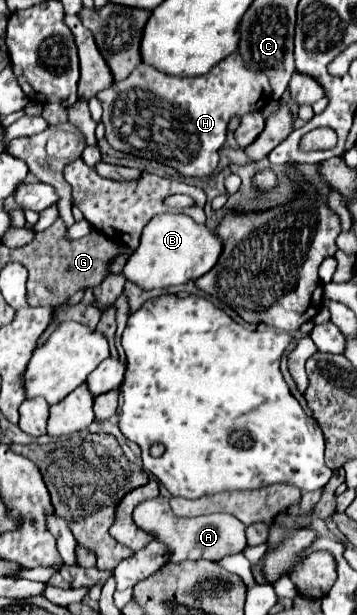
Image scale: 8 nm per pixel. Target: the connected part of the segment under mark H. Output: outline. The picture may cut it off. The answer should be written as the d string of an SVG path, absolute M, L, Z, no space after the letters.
M237 52L223 58L213 70L205 76L193 78L175 78L153 70L151 66L139 64L125 80L111 84L107 90L97 94L103 106L103 126L105 138L111 148L133 154L139 158L155 160L165 166L175 168L183 176L203 178L217 170L219 164L219 148L225 144L227 126L233 116L243 116L249 112L259 112L265 108L267 100L271 100L271 88L265 74L257 74L245 68L241 56Z

